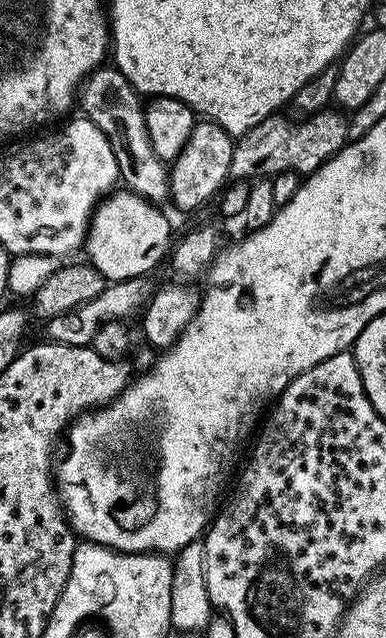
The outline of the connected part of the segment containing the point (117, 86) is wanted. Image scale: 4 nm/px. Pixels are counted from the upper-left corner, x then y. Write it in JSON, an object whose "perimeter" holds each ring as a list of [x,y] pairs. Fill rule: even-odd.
{"perimeter":[[[104,65],[92,71],[83,80],[77,92],[78,110],[109,141],[113,149],[113,157],[117,157],[119,166],[119,178],[122,186],[142,199],[147,199],[156,205],[168,202],[171,190],[169,189],[168,164],[153,153],[153,145],[149,145],[149,129],[145,129],[145,117],[143,109],[145,103],[138,91],[129,85],[129,81],[114,65]]]}

